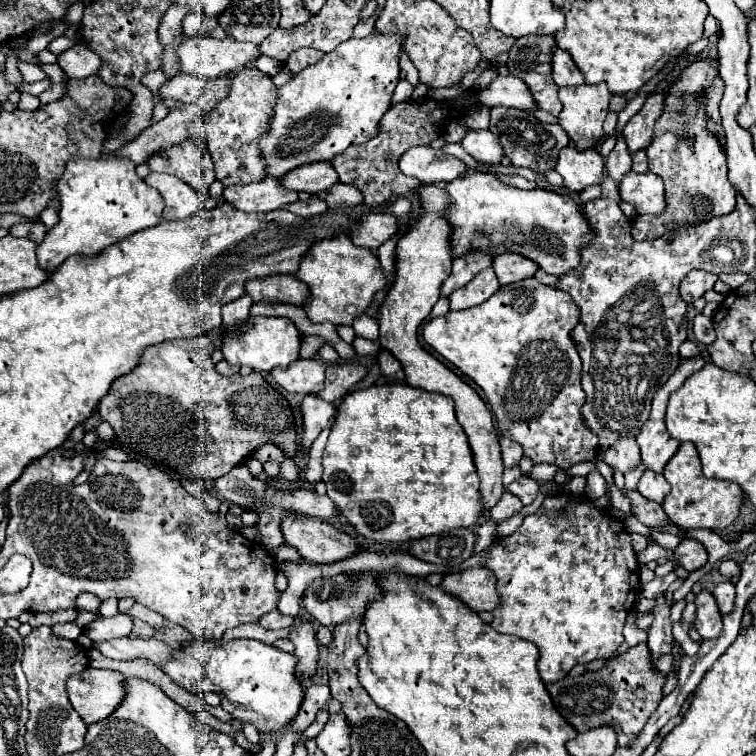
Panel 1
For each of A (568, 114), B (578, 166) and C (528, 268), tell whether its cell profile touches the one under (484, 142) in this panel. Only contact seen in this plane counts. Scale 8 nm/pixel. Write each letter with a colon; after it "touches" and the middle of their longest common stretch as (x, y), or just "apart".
A: apart
B: apart
C: apart

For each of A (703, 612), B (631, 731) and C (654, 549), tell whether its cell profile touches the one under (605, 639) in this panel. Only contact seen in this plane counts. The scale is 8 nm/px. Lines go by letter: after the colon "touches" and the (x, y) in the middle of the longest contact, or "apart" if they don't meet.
A: apart
B: touches (556, 681)
C: touches (637, 559)

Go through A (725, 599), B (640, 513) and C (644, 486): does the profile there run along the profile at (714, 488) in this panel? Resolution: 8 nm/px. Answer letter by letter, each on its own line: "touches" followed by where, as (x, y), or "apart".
A: apart
B: touches (664, 513)
C: touches (669, 487)

